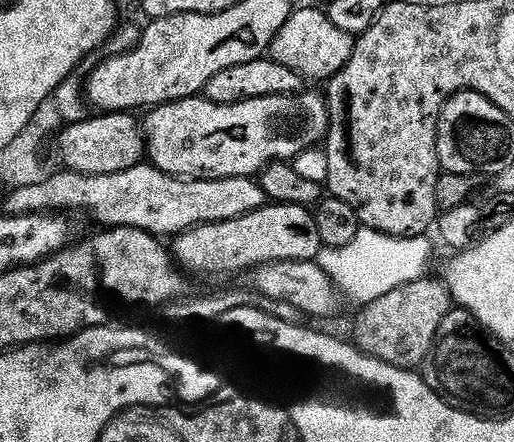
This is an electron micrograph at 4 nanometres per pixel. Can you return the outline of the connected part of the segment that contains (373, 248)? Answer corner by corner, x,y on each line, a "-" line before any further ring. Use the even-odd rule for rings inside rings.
360,227
346,245
324,247
318,262
345,300
353,299
356,305
363,305
374,301
374,297
382,297
382,293
390,293
394,285
414,281
427,272
424,270
432,255
428,238
427,234
387,235
369,227

